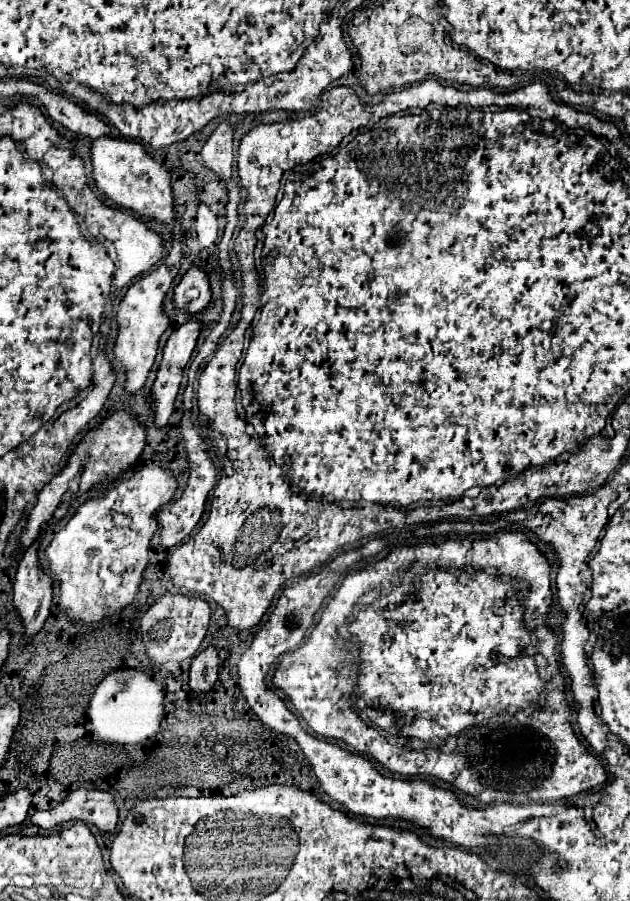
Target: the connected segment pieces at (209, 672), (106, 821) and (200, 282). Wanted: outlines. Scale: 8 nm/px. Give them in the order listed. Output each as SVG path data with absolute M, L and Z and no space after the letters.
M206 648L200 652L190 666L190 688L196 694L206 694L214 688L214 682L218 680L218 654L216 648Z
M78 788L70 792L62 804L44 812L34 812L32 816L32 822L46 830L64 826L72 820L92 824L102 832L114 832L118 824L118 808L108 792Z
M196 266L190 268L180 280L180 284L176 286L172 300L176 308L188 314L196 314L204 310L204 306L210 302L210 286L204 270Z

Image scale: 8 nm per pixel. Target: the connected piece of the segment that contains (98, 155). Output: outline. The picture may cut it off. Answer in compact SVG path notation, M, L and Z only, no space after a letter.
M100 136L92 140L90 146L92 154L92 176L96 188L114 204L132 210L140 218L152 218L164 226L174 226L174 212L172 212L172 188L170 188L170 174L168 170L152 160L138 142L118 140L112 136Z

